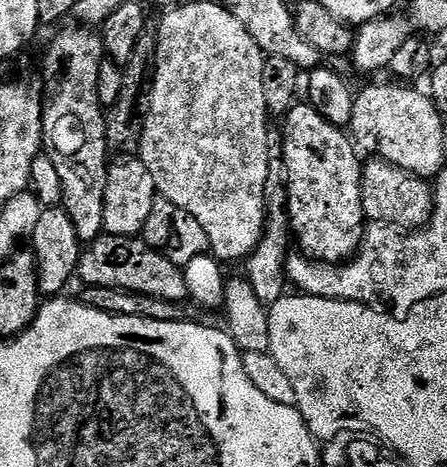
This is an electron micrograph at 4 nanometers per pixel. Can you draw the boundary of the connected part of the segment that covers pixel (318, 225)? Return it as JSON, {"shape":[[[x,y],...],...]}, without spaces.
{"shape":[[[297,101],[290,108],[288,114],[283,119],[284,141],[283,153],[285,154],[288,184],[289,184],[289,209],[290,209],[290,225],[292,227],[292,238],[299,246],[300,254],[306,255],[315,263],[336,263],[338,265],[352,260],[353,256],[361,249],[361,242],[365,235],[365,227],[367,220],[365,218],[365,210],[363,209],[363,197],[361,196],[361,168],[362,160],[357,160],[359,156],[358,148],[355,146],[354,140],[342,128],[331,125],[331,121],[327,121],[327,117],[323,117],[315,108],[307,101]]]}

